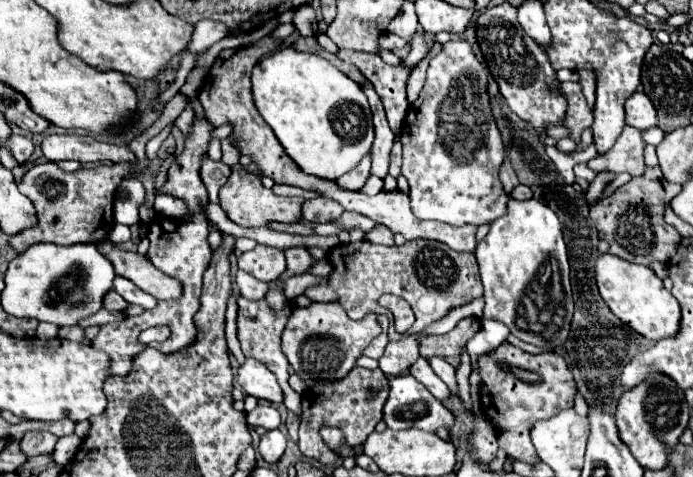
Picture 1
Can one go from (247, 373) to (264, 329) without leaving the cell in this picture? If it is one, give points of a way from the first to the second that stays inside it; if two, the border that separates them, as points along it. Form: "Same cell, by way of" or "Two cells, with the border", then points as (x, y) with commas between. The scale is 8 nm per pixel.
Two cells, with the border (245, 358), (255, 358), (276, 375), (277, 381), (283, 390), (283, 402)

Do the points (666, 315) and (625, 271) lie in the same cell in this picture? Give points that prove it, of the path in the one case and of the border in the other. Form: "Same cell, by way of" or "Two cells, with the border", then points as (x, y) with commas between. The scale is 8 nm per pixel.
Same cell, by way of (635, 302)

